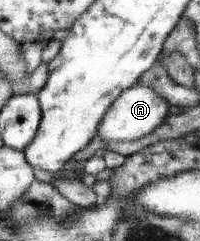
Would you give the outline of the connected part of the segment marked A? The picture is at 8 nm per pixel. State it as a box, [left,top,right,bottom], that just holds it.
[99,82,169,145]

